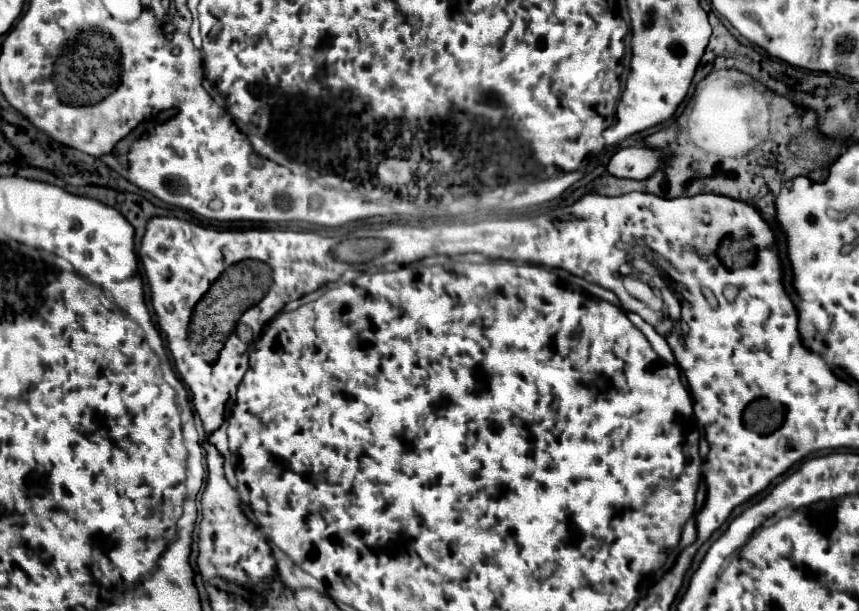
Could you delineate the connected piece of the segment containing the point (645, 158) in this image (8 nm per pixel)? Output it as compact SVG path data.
M641 146L619 150L617 154L613 154L613 158L607 164L609 174L617 178L633 178L633 180L649 178L659 168L663 168L661 152Z

